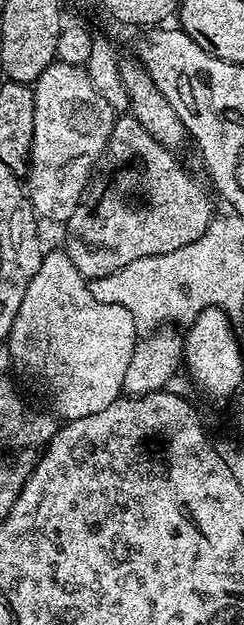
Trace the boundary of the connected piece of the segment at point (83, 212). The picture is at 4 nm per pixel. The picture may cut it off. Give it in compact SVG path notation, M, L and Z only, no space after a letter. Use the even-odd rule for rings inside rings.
M122 114L115 119L105 157L99 163L85 196L76 210L72 210L72 218L64 222L64 228L70 231L64 251L68 258L72 258L72 266L76 266L76 270L80 270L88 282L116 274L116 270L124 270L128 262L136 262L145 256L172 254L172 250L188 246L186 240L190 240L190 232L186 232L186 216L182 216L182 200L170 200L170 157L173 154L171 149L156 142L136 117ZM138 192L147 196L146 204L134 201Z

